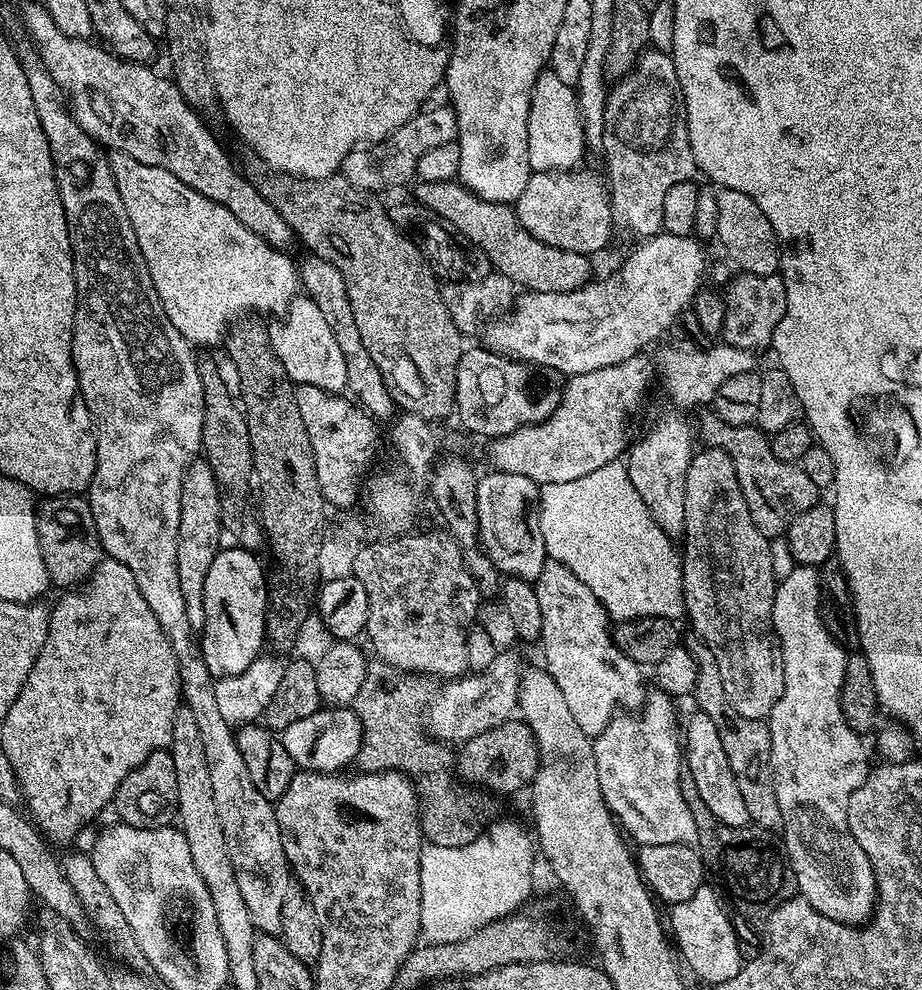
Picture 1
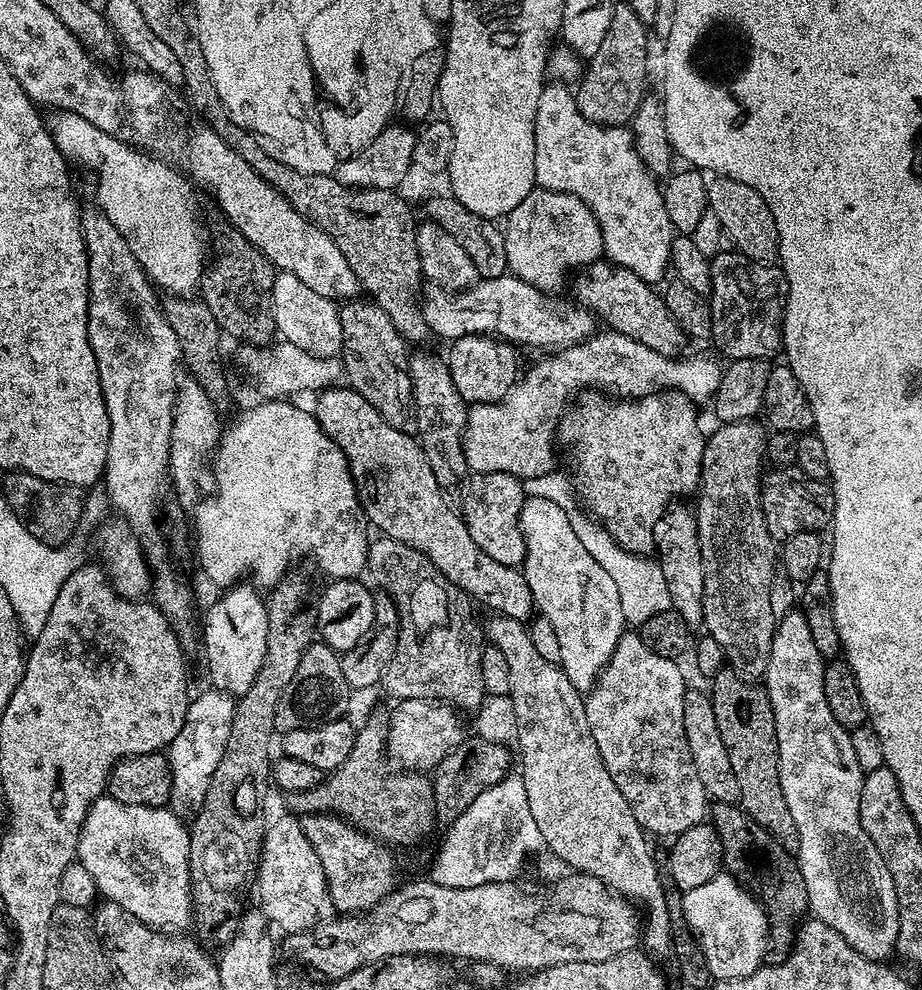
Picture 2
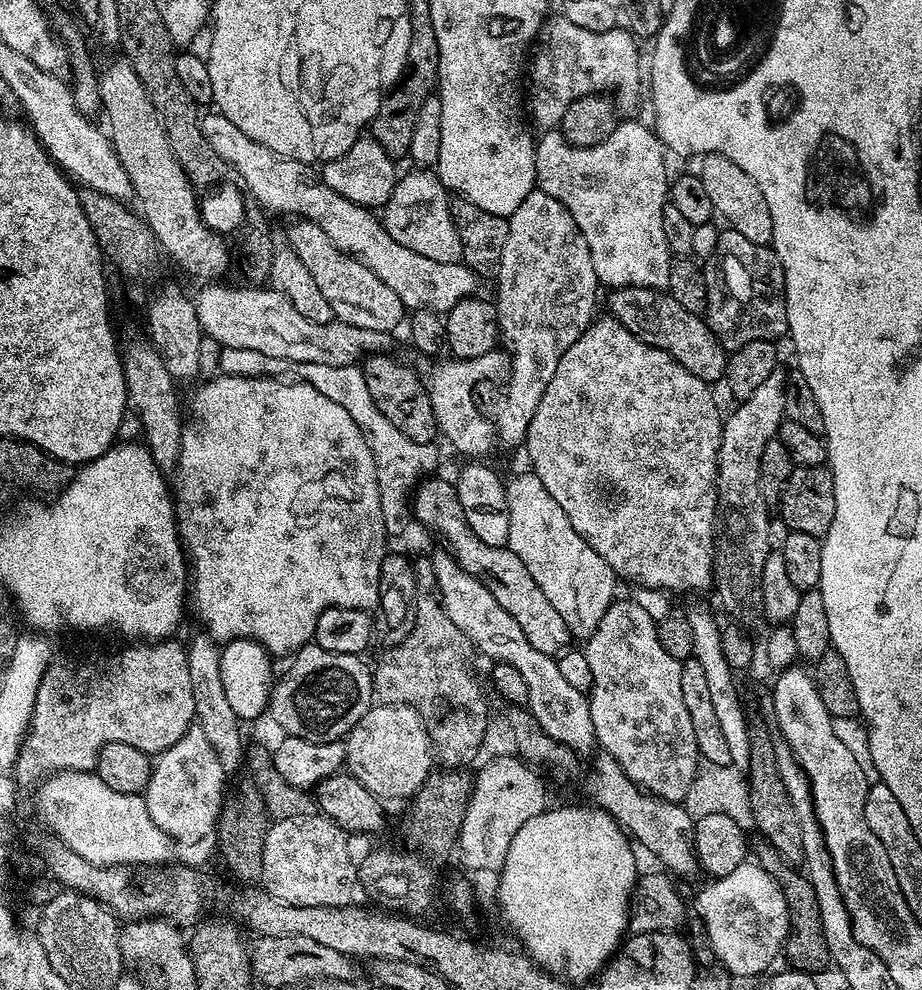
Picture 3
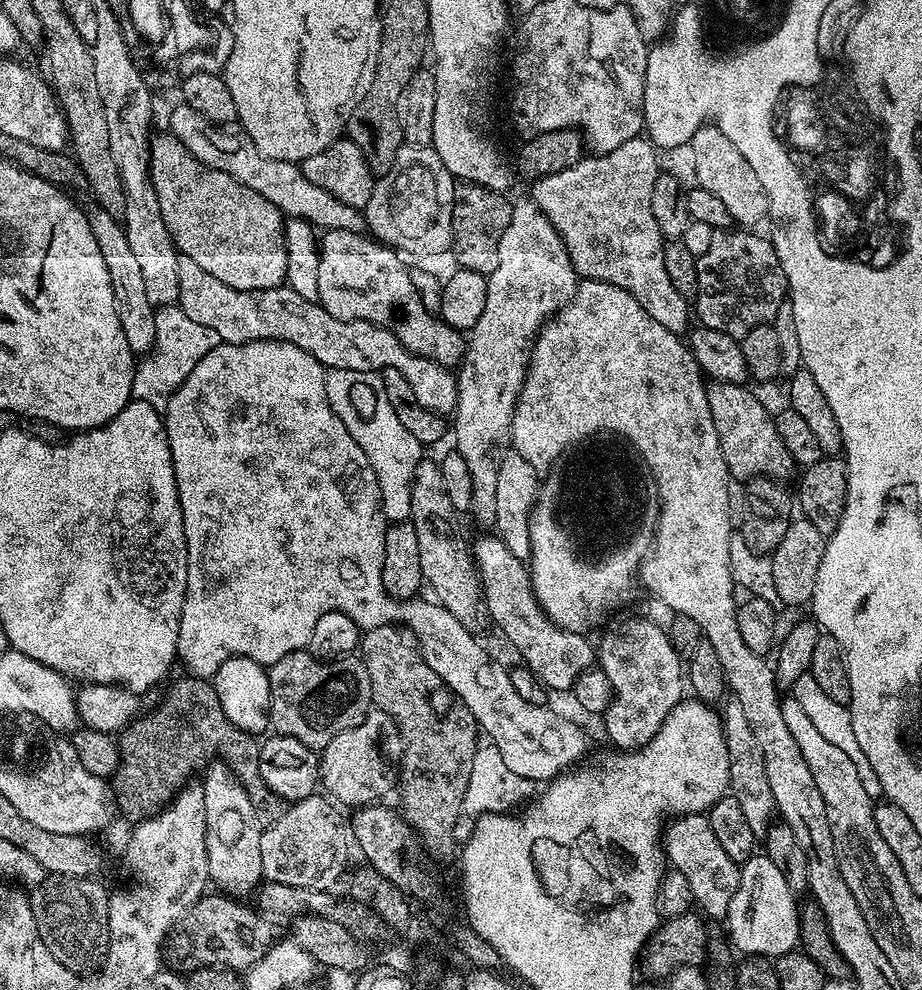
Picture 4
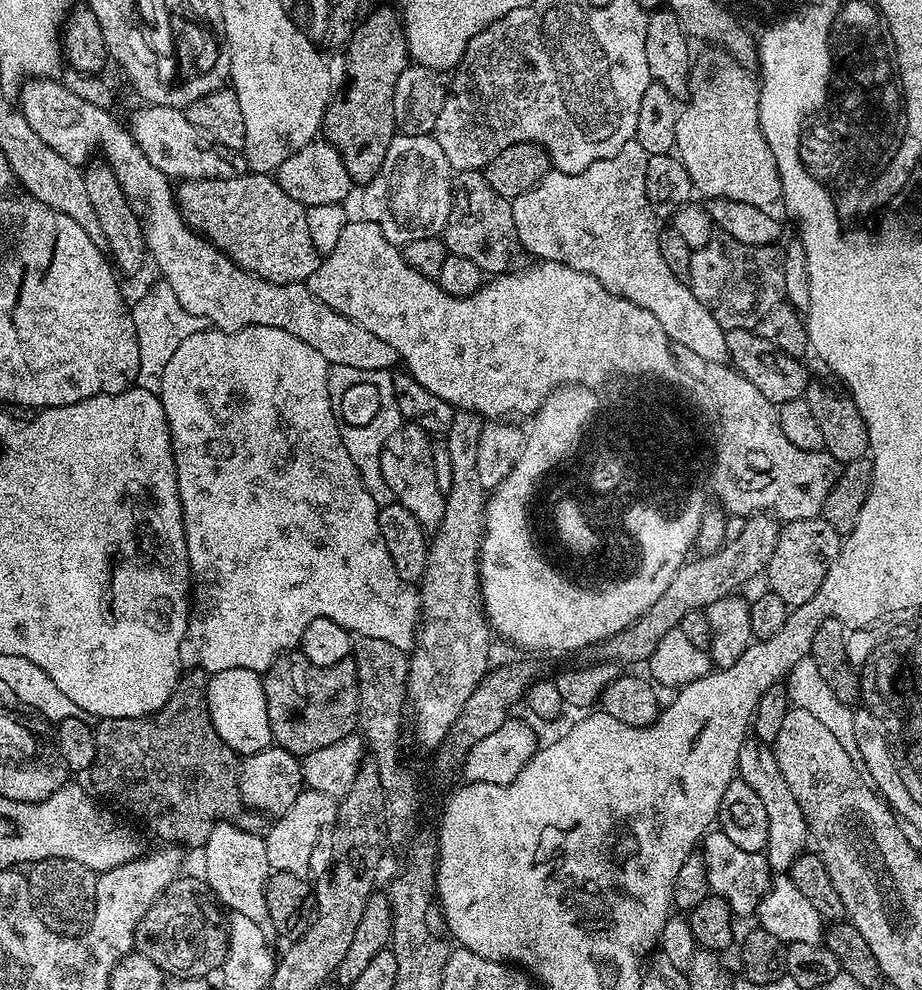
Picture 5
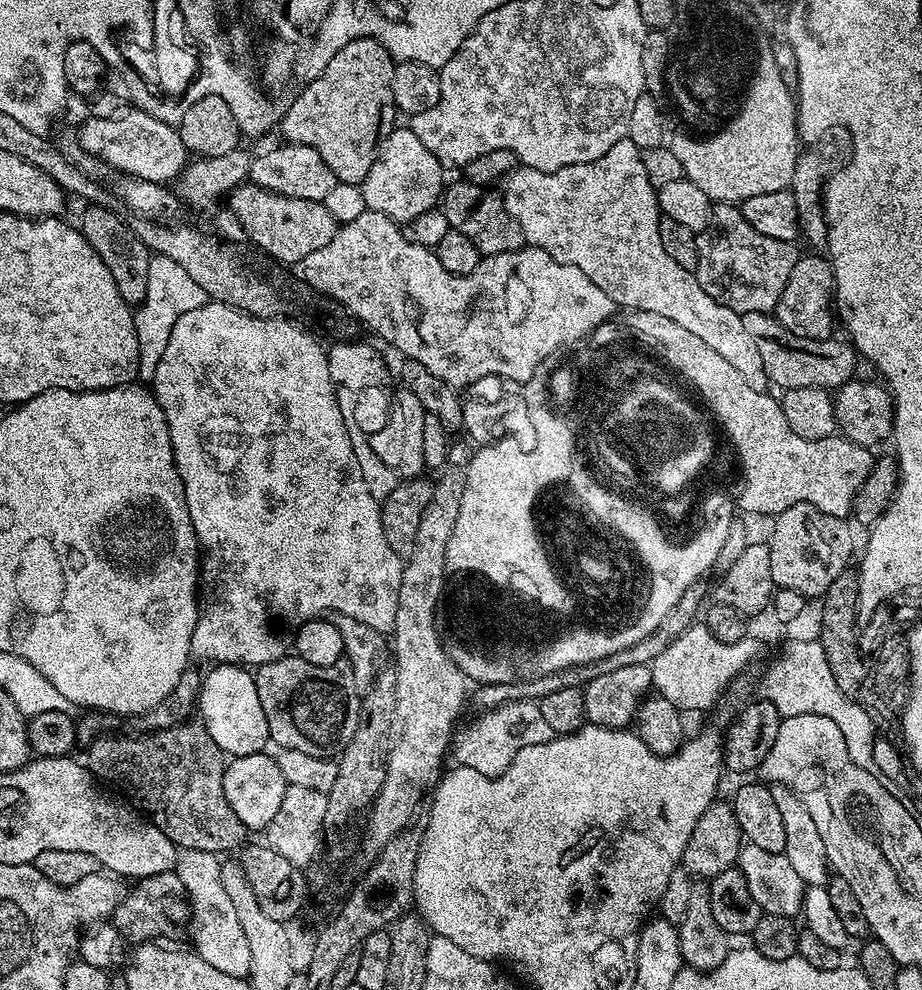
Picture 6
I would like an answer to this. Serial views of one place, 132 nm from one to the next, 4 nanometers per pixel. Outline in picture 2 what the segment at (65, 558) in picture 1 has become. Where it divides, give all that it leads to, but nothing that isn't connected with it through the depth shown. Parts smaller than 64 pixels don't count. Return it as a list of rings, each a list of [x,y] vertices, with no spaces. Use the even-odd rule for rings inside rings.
[[[8,472],[5,475],[2,494],[8,500],[9,506],[18,514],[18,518],[43,544],[64,546],[76,532],[80,519],[84,516],[84,496],[81,489],[73,488],[71,484],[55,484],[42,478],[34,478],[34,474],[25,472]]]

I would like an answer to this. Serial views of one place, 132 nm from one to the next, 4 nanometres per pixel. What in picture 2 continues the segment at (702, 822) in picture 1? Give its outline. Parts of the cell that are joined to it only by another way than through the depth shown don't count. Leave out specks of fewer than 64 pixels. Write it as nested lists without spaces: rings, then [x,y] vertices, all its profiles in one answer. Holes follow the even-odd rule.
[[[713,803],[710,823],[722,842],[723,871],[736,877],[743,885],[751,885],[764,905],[764,912],[768,915],[766,960],[770,964],[780,964],[788,958],[797,927],[809,911],[806,882],[802,878],[800,865],[793,853],[787,852],[766,829],[758,826],[758,822],[754,822],[754,818],[747,816],[744,809],[736,804]]]

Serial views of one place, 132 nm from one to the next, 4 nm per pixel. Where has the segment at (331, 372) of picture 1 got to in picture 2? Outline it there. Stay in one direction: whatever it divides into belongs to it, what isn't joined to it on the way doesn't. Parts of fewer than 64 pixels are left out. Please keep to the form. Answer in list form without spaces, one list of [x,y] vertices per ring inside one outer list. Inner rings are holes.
[[[277,271],[272,287],[272,320],[281,341],[292,343],[312,356],[335,357],[343,349],[342,322],[337,301],[310,290],[294,274]]]

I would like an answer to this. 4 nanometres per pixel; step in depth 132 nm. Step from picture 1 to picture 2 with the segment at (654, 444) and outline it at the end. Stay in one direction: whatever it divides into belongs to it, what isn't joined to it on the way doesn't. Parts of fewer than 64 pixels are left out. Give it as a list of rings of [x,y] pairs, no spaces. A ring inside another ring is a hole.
[[[676,502],[659,516],[652,527],[654,556],[666,578],[670,594],[671,611],[688,623],[689,629],[699,629],[704,622],[704,578],[702,571],[702,546],[698,546],[696,513],[684,502]]]

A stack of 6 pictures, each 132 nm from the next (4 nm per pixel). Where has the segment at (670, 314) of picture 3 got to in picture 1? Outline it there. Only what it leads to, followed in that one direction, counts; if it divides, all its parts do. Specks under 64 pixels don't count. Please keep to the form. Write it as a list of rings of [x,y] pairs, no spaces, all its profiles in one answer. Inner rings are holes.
[[[456,180],[417,185],[415,203],[434,210],[434,214],[441,216],[463,239],[465,236],[469,245],[486,253],[493,269],[500,271],[505,281],[521,284],[521,289],[529,292],[573,292],[593,279],[591,259],[534,238],[530,230],[522,226],[513,205],[486,202]]]

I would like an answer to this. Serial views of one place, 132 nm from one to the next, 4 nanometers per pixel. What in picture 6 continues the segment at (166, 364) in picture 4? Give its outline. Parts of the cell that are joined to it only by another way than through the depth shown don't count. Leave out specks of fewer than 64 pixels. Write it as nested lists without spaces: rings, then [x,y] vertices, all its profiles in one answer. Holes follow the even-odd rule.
[[[153,255],[149,267],[147,279],[146,298],[137,307],[135,330],[138,334],[139,350],[139,374],[138,378],[143,383],[151,383],[154,371],[158,368],[158,361],[166,350],[166,343],[170,338],[170,330],[174,322],[189,313],[190,310],[198,309],[209,301],[202,286],[191,278],[190,274],[183,269],[178,262],[171,261],[165,255]]]

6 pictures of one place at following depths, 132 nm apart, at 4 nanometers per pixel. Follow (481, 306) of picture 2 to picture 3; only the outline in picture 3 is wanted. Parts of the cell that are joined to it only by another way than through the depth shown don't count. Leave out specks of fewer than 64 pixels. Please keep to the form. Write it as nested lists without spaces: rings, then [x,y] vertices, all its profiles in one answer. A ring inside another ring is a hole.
[[[212,110],[209,116],[200,116],[200,129],[206,142],[214,146],[214,151],[222,154],[222,158],[226,158],[226,162],[238,170],[240,183],[244,185],[247,195],[255,203],[257,200],[261,209],[269,208],[284,216],[314,222],[323,230],[326,238],[334,242],[339,252],[353,256],[362,262],[362,266],[366,266],[366,270],[378,274],[378,278],[382,278],[382,282],[386,282],[386,286],[398,294],[405,309],[428,308],[431,312],[447,314],[467,296],[477,295],[478,277],[467,264],[434,262],[434,258],[414,254],[414,250],[394,242],[375,211],[350,202],[350,198],[342,198],[342,194],[334,194],[334,190],[330,190],[330,186],[326,186],[314,171],[313,165],[274,154],[274,150],[254,142],[254,138],[246,138],[246,134],[242,134],[242,130],[238,130],[230,118],[216,110]]]

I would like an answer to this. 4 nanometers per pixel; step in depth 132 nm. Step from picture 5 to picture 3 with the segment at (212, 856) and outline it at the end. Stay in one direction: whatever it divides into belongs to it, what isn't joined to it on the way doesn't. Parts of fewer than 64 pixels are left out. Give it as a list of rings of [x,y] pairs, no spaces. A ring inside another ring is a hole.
[[[198,632],[191,642],[188,642],[186,651],[187,670],[190,672],[190,684],[193,687],[196,724],[200,732],[209,739],[210,746],[214,747],[225,773],[232,774],[244,762],[244,741],[240,734],[242,728],[237,715],[227,701],[226,690],[223,689],[221,676],[221,660],[219,647],[212,637],[205,632]]]

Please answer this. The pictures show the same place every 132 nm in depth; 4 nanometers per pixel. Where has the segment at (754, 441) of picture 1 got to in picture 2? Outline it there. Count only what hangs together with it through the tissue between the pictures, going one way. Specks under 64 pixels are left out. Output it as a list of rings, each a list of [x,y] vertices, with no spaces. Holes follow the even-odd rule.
[[[780,466],[760,481],[762,514],[766,518],[766,530],[770,530],[773,541],[783,542],[794,534],[820,532],[832,523],[834,494],[831,483],[815,480],[795,466]]]

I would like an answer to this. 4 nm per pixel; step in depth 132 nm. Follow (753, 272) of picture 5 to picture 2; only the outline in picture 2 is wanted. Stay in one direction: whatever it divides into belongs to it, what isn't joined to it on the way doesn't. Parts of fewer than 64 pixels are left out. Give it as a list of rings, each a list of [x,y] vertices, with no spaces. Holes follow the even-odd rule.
[[[734,250],[716,253],[710,266],[711,294],[708,301],[711,306],[711,345],[731,361],[758,357],[773,359],[772,356],[783,343],[785,302],[788,300],[788,283],[783,269],[774,264],[751,260]]]

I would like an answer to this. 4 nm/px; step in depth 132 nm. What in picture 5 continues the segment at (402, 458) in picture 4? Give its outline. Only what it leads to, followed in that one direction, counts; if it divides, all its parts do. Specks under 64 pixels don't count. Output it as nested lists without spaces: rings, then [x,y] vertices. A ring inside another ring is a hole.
[[[341,364],[331,365],[328,369],[328,397],[330,398],[332,409],[336,415],[336,421],[340,424],[342,446],[346,446],[346,454],[350,454],[350,458],[354,458],[354,466],[358,466],[358,474],[370,494],[370,498],[374,498],[374,502],[377,506],[393,503],[396,498],[394,490],[390,490],[386,478],[382,478],[382,466],[384,465],[386,456],[384,443],[386,443],[391,436],[393,439],[394,433],[398,428],[396,420],[399,421],[401,419],[400,412],[396,408],[396,395],[394,394],[392,378],[393,373],[391,371],[358,370],[355,366],[342,366]],[[367,384],[373,384],[373,386],[376,387],[376,396],[380,399],[380,409],[378,409],[376,413],[372,413],[372,404],[368,401]]]

